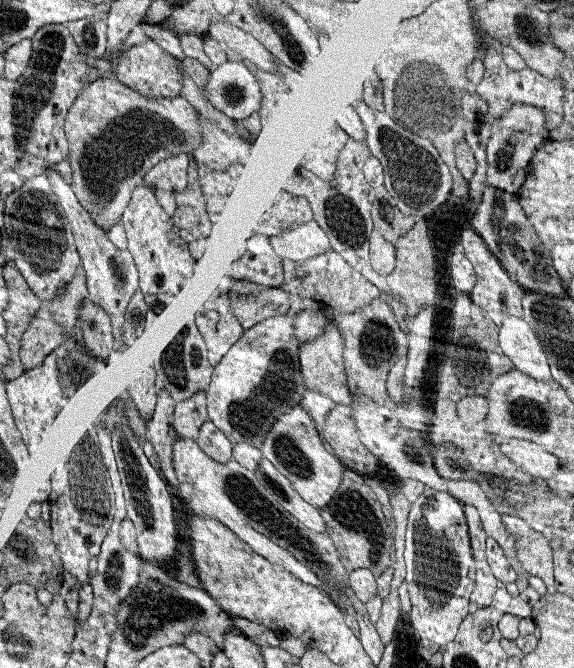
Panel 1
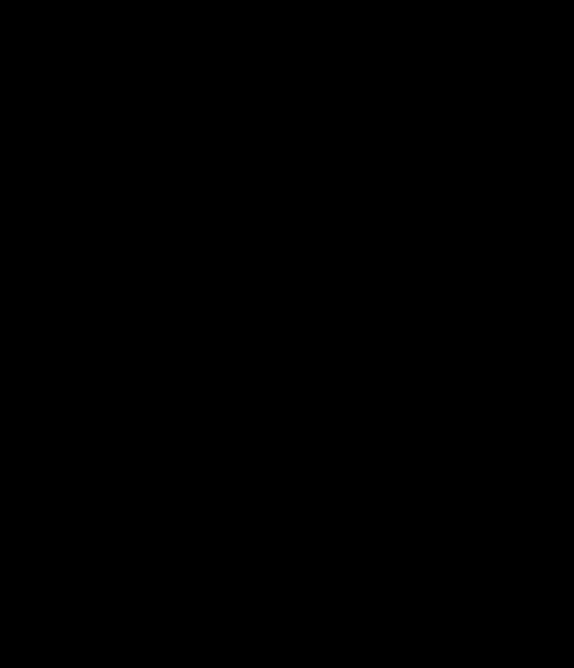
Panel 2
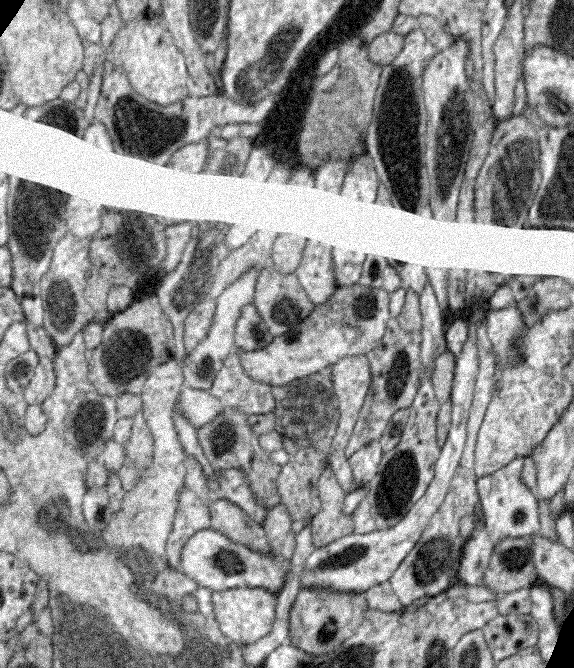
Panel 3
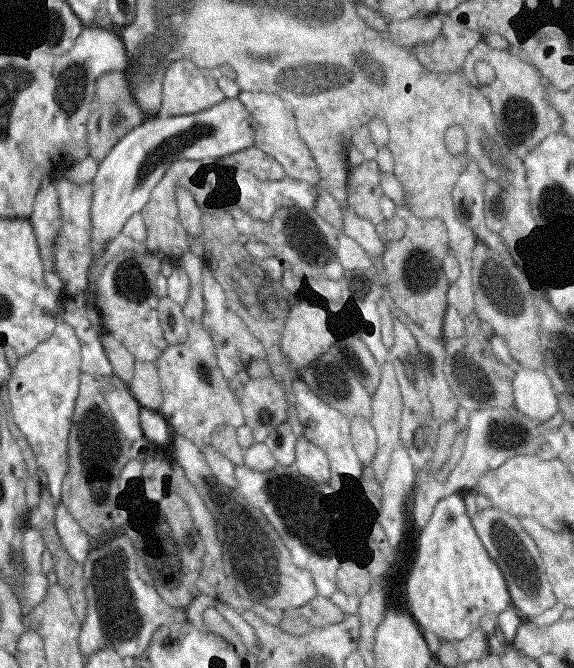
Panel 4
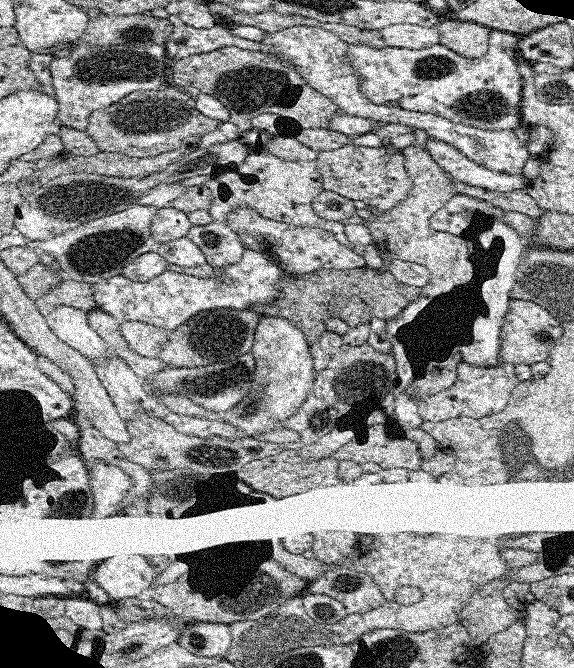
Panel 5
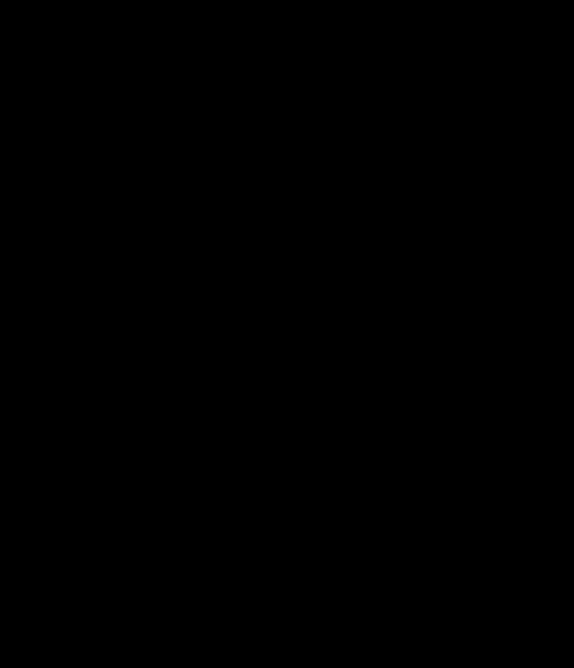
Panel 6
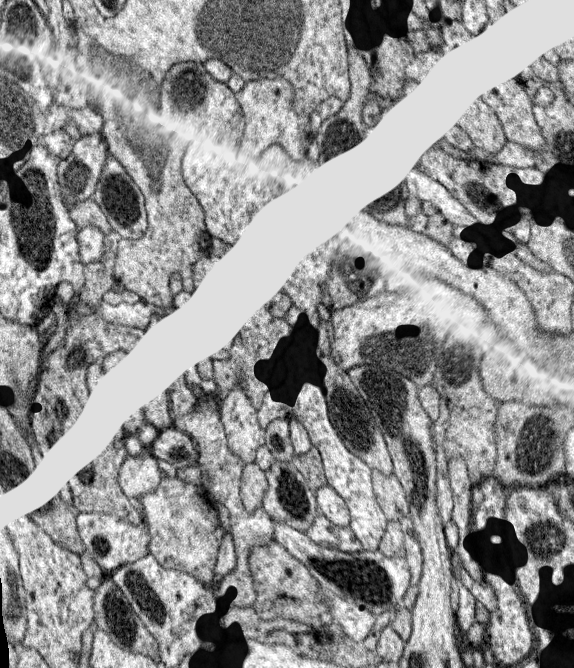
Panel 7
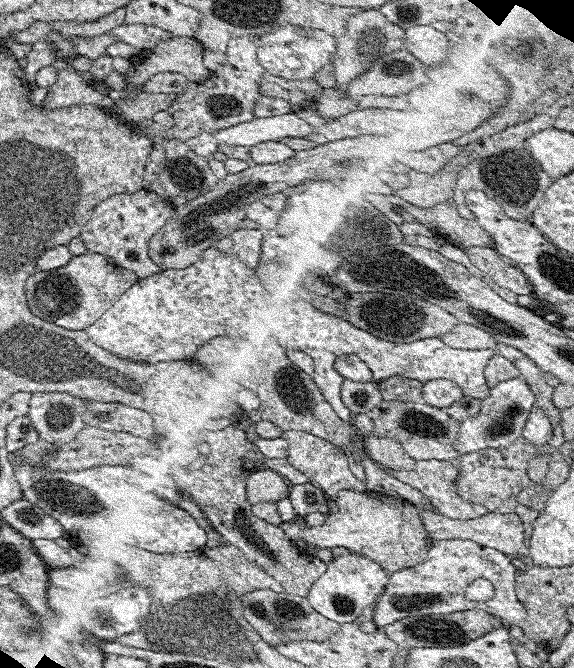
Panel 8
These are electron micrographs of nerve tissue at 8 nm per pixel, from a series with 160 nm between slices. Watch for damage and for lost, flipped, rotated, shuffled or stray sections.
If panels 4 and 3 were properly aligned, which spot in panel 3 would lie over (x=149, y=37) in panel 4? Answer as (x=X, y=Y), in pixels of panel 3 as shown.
(x=251, y=666)

